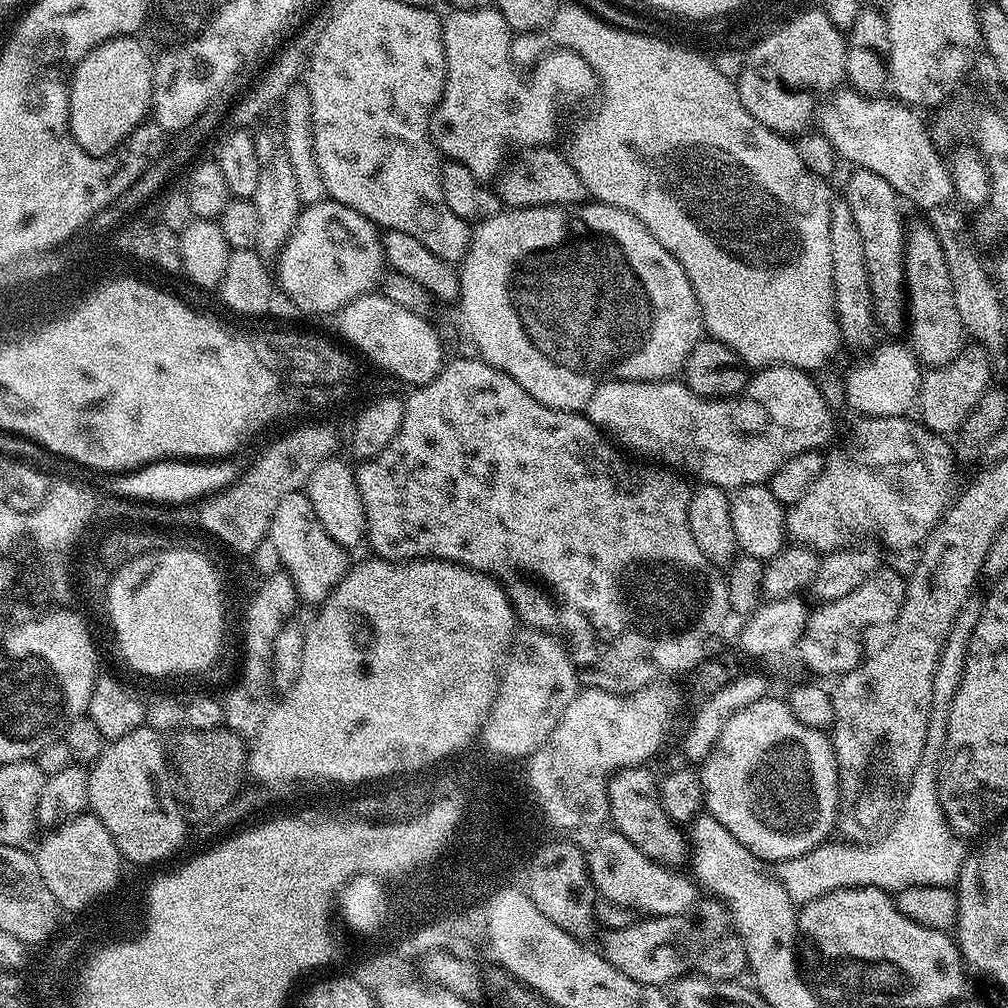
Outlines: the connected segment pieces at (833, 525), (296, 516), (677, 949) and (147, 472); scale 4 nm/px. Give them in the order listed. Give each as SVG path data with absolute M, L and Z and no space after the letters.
M907 415L888 417L870 416L857 419L858 422L849 430L848 437L846 437L832 453L827 453L824 461L824 469L822 470L822 474L818 474L814 486L810 486L810 490L806 490L806 494L802 494L802 498L798 498L798 502L791 505L786 512L786 532L791 539L792 536L796 539L793 541L795 541L797 545L806 548L814 548L821 554L825 552L835 552L837 548L847 548L853 542L859 541L861 538L875 538L885 549L913 548L913 550L916 550L923 545L924 540L936 528L936 523L944 517L944 513L948 510L948 505L950 503L948 487L952 484L954 448L949 441L948 444L944 441L947 439L945 439L943 435L937 434L931 427L921 423L919 419L908 419L910 418Z
M307 491L291 492L280 497L267 540L274 542L283 571L291 576L299 599L304 604L323 604L349 570L349 553L338 542L334 542L326 530L322 530L322 522L318 522L318 514L314 514L314 506L310 506Z
M704 899L697 903L694 915L640 918L637 919L637 924L610 929L604 936L602 954L618 971L626 974L626 978L634 978L634 982L657 986L671 985L680 977L689 975L704 947L711 940L725 935L729 927L730 913L727 907L719 899Z
M171 460L156 461L142 468L126 470L122 473L101 473L99 486L106 492L122 500L143 502L146 504L183 505L197 501L207 495L227 488L240 473L232 460Z

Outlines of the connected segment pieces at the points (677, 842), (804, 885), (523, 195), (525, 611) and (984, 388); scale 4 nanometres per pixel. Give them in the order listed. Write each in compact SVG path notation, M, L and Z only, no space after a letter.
M651 767L623 768L612 775L608 782L608 815L615 831L634 842L657 864L673 870L687 865L690 860L690 840L677 821L671 820L660 801L658 776L651 772Z
M966 606L952 623L952 633L944 643L940 661L932 675L932 713L926 730L924 759L920 761L918 770L914 770L914 778L904 796L900 812L887 825L886 831L880 834L885 836L877 835L871 841L872 850L864 852L856 850L856 842L825 842L805 856L779 861L774 868L776 879L786 894L790 894L793 904L803 906L843 888L874 886L899 890L906 886L942 886L951 885L959 877L966 855L965 841L952 831L940 805L936 759L941 755L944 741L948 739L948 706L954 694L958 694L958 686L964 677L964 656L968 652L977 615L975 607Z
M555 147L529 148L521 151L516 164L511 166L495 181L494 187L500 195L501 205L514 208L545 208L551 204L583 204L588 191L578 178L578 170L570 166L563 151L555 152Z
M475 358L476 360L452 360L449 359L444 367L435 378L428 384L422 384L411 389L412 392L406 396L404 400L404 417L402 418L402 426L398 430L398 434L394 434L394 438L390 442L390 446L386 446L386 450L382 450L382 454L367 457L363 461L361 468L355 469L356 485L358 486L358 494L362 494L362 506L366 514L366 544L372 547L377 557L381 560L395 560L403 562L405 560L448 560L452 564L462 564L465 568L473 568L475 572L484 572L488 576L494 576L499 580L500 585L504 587L504 592L508 599L512 602L512 609L516 612L519 623L529 628L539 628L542 632L550 632L554 636L559 636L565 644L568 645L568 651L572 653L572 661L581 669L589 668L592 671L591 687L601 688L607 692L619 692L621 694L631 694L649 687L657 682L663 681L665 678L676 678L672 676L683 677L691 672L702 661L710 659L721 651L720 631L724 628L724 623L730 617L730 609L728 606L728 582L725 573L721 571L717 565L711 564L706 558L706 554L702 554L702 550L698 546L698 542L694 542L694 534L690 534L690 518L688 517L688 507L690 506L690 494L692 488L689 481L683 475L677 474L673 469L667 466L657 466L652 462L636 462L640 464L632 465L627 460L629 457L609 437L605 436L595 424L589 422L587 415L580 412L563 412L557 408L546 406L542 402L534 399L529 392L522 390L522 386L518 386L515 378L508 375L507 372L496 367L495 364L488 363L483 358Z
M966 346L950 362L941 368L928 368L920 378L918 399L919 419L925 425L934 426L940 434L955 433L962 422L978 406L978 398L987 392L994 378L993 361L987 349L981 346Z

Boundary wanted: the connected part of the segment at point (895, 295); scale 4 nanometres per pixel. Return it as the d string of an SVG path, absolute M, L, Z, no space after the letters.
M856 168L853 176L849 178L848 185L842 192L842 198L850 202L850 210L854 214L854 222L862 233L862 246L866 250L866 270L870 278L872 291L872 311L877 325L880 324L888 332L905 331L906 328L906 285L904 283L904 242L906 239L906 224L900 221L900 204L894 187L890 186L874 170Z

